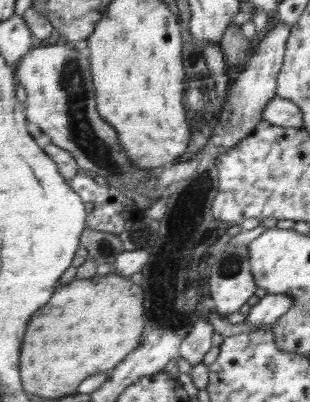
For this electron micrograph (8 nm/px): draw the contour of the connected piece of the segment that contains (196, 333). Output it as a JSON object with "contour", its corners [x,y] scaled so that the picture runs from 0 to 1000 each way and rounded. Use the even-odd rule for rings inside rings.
{"contour":[[[648,794],[635,799],[623,821],[584,848],[581,886],[619,910],[648,905],[661,881],[681,868],[681,836],[687,836],[687,808]]]}

